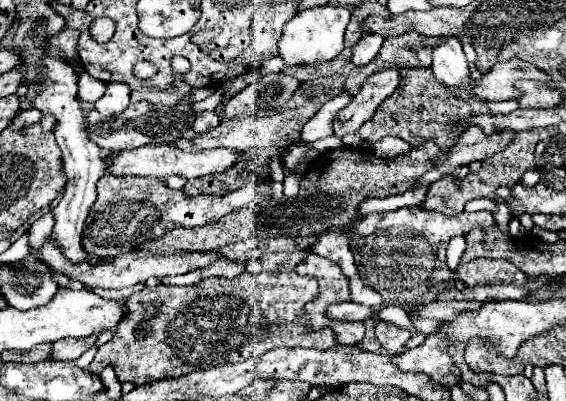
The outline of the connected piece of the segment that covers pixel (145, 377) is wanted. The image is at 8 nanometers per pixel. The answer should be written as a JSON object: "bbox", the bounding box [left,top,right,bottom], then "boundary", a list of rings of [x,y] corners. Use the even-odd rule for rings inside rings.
{"bbox":[88,271,336,385],"boundary":[[[294,271],[290,273],[260,273],[250,275],[242,273],[234,279],[206,279],[198,285],[190,287],[168,287],[168,285],[156,285],[152,289],[144,289],[128,299],[130,315],[120,323],[120,329],[116,337],[112,337],[108,343],[104,343],[96,355],[94,361],[88,365],[88,371],[94,375],[100,375],[104,367],[112,367],[116,373],[116,379],[120,383],[134,383],[144,385],[158,379],[168,377],[180,377],[190,371],[208,369],[216,365],[224,365],[228,361],[242,361],[246,357],[258,357],[270,349],[276,347],[318,347],[318,349],[330,349],[336,345],[334,331],[320,329],[320,331],[308,331],[306,323],[302,321],[302,311],[308,301],[312,301],[318,295],[318,281],[314,277],[302,277]],[[142,315],[150,315],[150,337],[144,341],[136,341],[132,329],[136,323],[140,323]]]}

